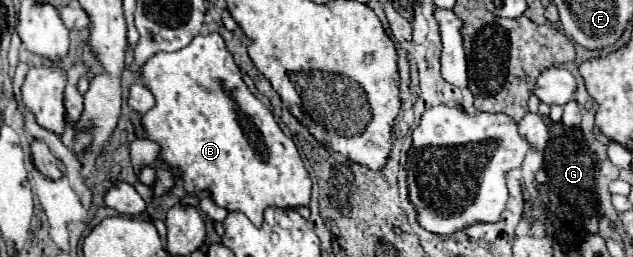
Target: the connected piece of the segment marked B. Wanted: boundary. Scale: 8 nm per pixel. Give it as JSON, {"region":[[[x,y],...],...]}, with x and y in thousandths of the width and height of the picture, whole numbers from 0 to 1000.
{"region":[[[344,128],[313,136],[284,198],[240,214],[221,300],[246,377],[246,409],[224,447],[231,541],[253,564],[253,619],[284,673],[294,751],[332,743],[344,805],[385,829],[404,883],[423,805],[490,798],[493,704],[464,549],[389,339]]]}

